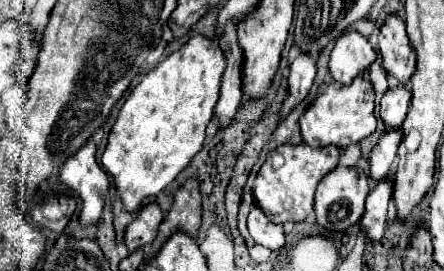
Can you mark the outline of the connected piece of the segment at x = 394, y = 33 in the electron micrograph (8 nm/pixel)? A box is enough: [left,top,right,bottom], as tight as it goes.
[379,17,415,83]

